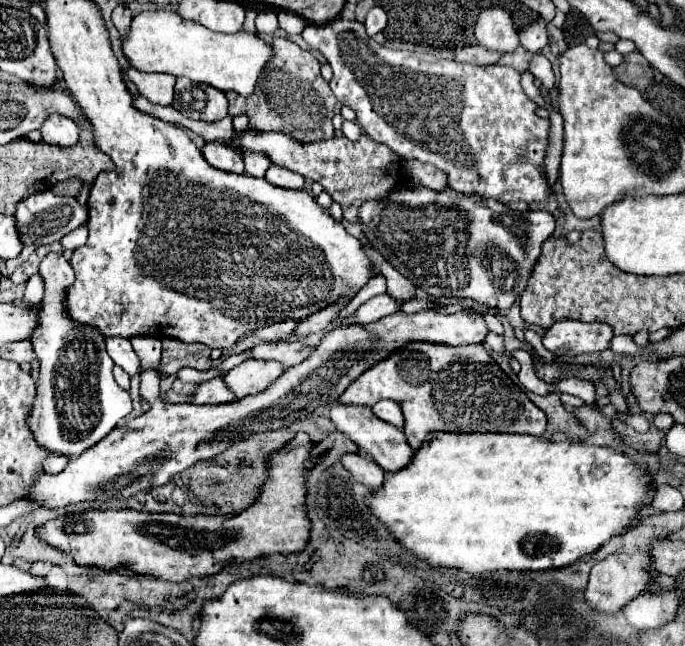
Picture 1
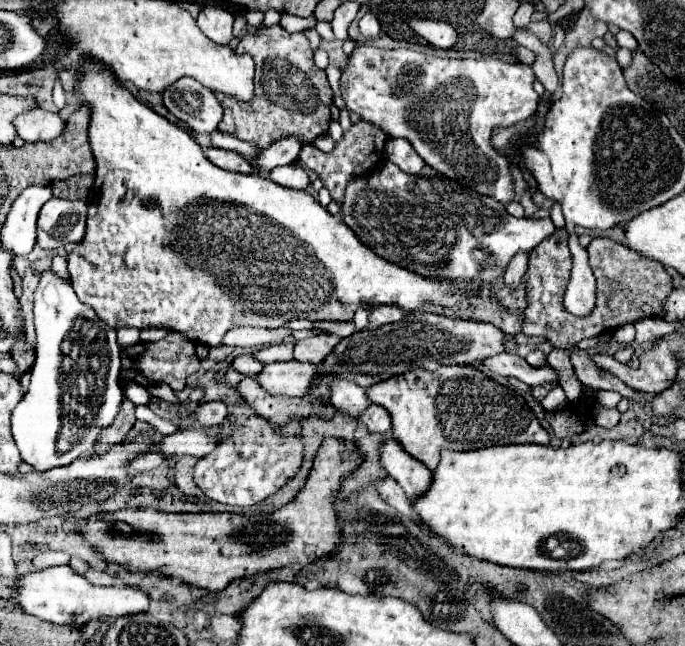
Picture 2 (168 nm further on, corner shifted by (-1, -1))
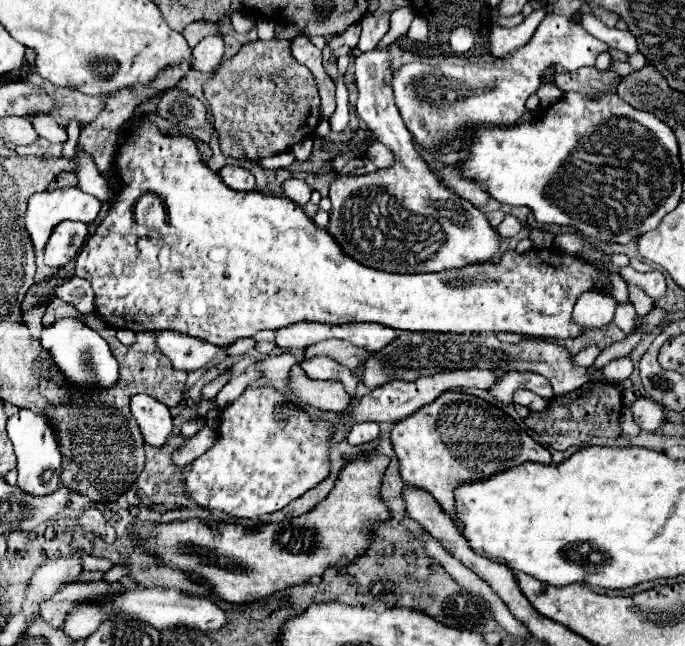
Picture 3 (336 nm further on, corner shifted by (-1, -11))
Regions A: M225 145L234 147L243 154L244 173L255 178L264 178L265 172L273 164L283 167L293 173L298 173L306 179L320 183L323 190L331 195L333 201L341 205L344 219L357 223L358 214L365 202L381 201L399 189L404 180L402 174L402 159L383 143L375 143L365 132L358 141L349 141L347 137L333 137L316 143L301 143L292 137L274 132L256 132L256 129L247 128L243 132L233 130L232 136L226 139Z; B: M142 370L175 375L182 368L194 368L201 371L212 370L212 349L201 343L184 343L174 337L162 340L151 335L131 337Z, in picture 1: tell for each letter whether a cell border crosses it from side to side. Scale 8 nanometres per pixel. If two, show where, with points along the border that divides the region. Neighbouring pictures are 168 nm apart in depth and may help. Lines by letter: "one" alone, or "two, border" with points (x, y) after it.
A: two, border (243, 154), (247, 150), (262, 152), (272, 163)
B: two, border (162, 340), (161, 358), (158, 366), (162, 371)

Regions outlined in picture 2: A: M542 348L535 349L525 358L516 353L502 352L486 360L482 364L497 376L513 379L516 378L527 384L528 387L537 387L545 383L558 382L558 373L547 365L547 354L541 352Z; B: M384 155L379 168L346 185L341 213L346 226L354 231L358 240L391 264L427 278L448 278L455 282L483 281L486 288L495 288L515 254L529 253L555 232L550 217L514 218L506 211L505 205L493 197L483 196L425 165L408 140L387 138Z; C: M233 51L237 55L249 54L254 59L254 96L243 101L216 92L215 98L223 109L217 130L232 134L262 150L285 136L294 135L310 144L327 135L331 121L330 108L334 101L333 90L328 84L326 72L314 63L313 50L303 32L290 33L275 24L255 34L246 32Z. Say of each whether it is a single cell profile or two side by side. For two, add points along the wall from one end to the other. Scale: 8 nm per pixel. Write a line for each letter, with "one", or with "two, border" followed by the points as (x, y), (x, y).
A: two, border (525, 358), (525, 361), (534, 367), (542, 364), (546, 365)
B: two, border (384, 158), (390, 159), (409, 172), (416, 172), (424, 164)
C: one

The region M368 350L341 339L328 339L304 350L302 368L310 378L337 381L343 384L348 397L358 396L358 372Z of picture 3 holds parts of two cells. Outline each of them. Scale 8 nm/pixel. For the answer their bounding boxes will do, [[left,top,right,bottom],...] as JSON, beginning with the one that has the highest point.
[[304,339,368,374],[302,356,359,397]]

